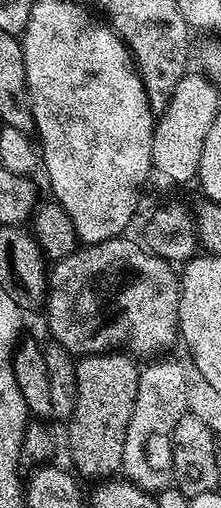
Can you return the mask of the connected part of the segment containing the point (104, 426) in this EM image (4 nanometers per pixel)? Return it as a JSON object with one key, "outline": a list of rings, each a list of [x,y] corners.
{"outline":[[[121,349],[98,355],[82,355],[77,359],[77,400],[67,427],[72,470],[78,476],[86,475],[92,481],[101,481],[120,472],[123,441],[135,409],[135,393],[139,389],[140,376],[138,360]]]}

